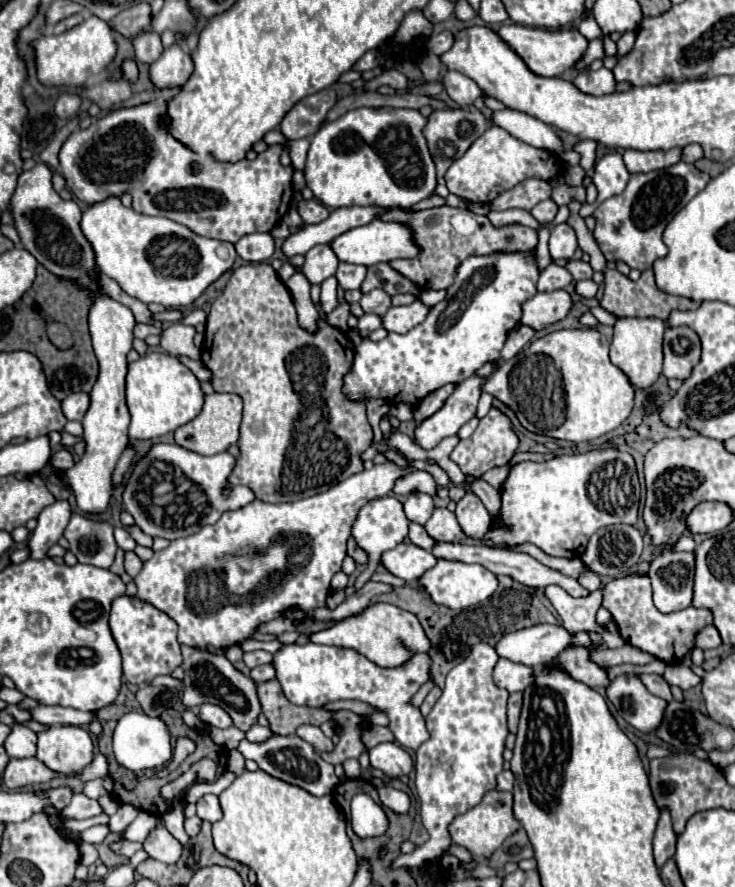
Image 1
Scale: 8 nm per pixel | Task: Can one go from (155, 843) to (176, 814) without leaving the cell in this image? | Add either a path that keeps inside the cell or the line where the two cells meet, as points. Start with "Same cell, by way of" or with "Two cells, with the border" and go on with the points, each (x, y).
Two cells, with the border (160, 824), (164, 825), (168, 829), (168, 832), (170, 832), (170, 834), (172, 834), (181, 844), (183, 844), (183, 846)

